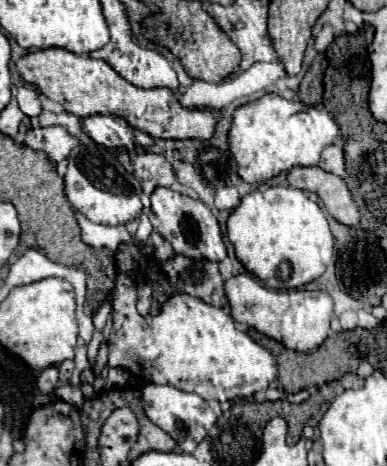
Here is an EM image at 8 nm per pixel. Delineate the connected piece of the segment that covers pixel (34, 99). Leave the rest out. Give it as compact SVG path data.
M20 86L18 88L18 106L20 110L26 114L26 116L38 116L42 112L42 102L40 102L40 96L36 92L34 86Z

